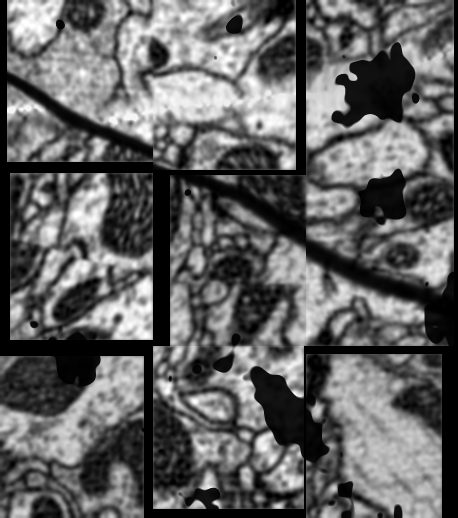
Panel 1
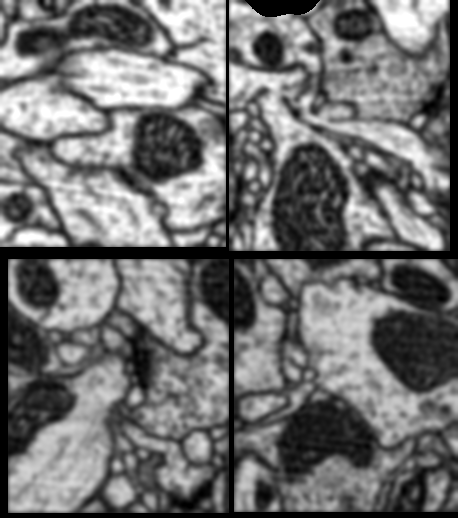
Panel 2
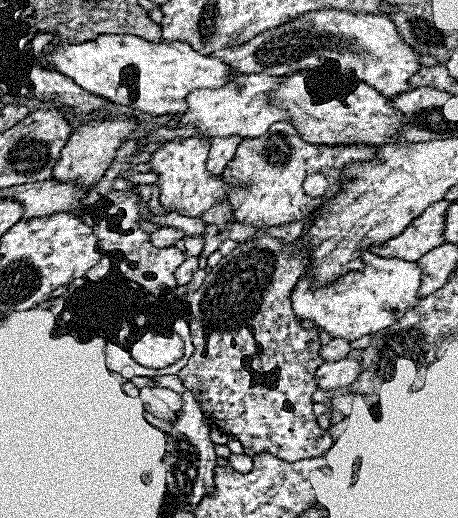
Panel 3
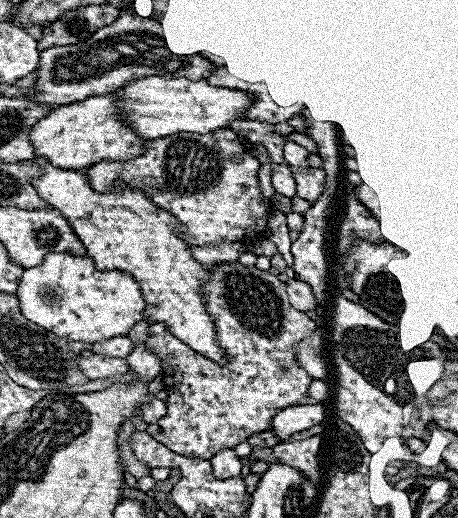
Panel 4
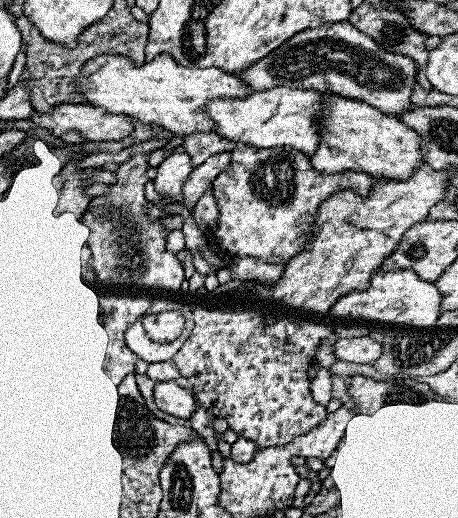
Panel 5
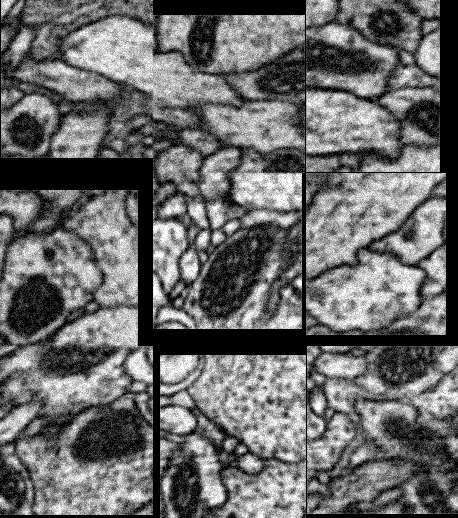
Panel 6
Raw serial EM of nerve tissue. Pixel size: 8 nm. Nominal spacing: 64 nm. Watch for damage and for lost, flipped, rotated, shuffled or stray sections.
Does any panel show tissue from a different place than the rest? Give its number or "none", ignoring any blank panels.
none

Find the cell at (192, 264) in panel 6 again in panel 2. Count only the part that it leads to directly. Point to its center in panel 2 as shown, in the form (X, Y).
(273, 292)

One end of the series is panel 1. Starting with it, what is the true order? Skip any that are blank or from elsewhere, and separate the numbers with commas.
1, 2, 4, 5, 6, 3

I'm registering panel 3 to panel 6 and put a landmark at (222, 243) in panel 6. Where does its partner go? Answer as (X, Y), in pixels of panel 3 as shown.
(218, 264)

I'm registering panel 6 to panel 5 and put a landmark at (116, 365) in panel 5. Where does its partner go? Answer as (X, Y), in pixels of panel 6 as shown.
(115, 387)

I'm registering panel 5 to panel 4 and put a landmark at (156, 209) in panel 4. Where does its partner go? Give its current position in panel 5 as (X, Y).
(308, 229)

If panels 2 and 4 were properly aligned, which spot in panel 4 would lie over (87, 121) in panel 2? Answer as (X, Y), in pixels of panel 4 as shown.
(116, 148)

